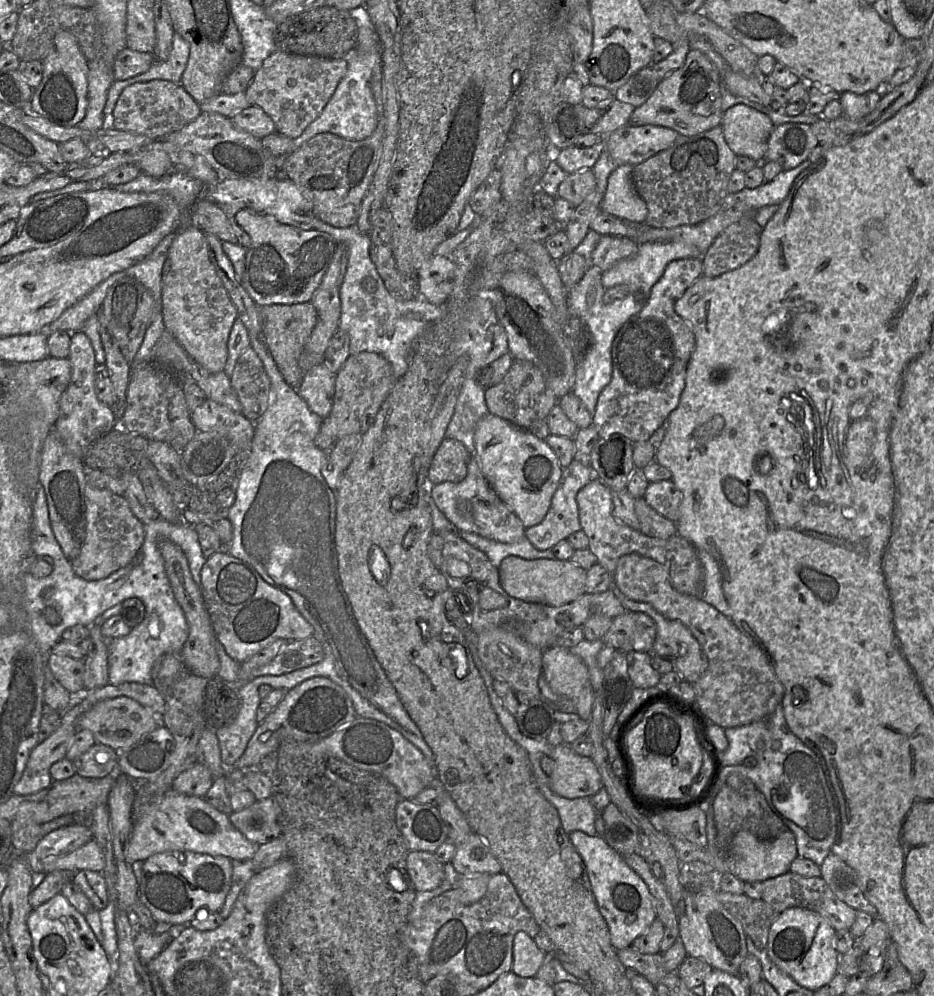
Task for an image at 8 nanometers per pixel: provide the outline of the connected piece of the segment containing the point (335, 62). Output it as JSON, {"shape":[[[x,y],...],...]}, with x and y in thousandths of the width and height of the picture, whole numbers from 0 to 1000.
{"shape":[[[297,50],[272,73],[262,96],[292,120],[297,134],[315,140],[344,114],[372,68],[369,58],[315,55]]]}

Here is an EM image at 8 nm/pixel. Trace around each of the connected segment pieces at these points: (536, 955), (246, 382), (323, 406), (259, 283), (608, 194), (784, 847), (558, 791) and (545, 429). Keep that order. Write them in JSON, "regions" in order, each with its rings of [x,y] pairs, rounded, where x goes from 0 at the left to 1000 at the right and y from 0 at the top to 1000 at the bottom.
{"regions":[[[[555,936],[549,944],[547,976],[561,982],[572,982],[581,967],[582,959],[565,938]]],[[[269,347],[256,357],[246,385],[258,406],[259,415],[269,423],[274,423],[286,411],[289,382]]],[[[347,362],[329,372],[318,390],[319,396],[329,405],[331,411],[345,421],[354,415],[359,384],[360,374],[355,373]]],[[[264,208],[255,212],[253,220],[269,239],[258,286],[274,306],[332,303],[357,261],[362,244],[348,233],[301,225],[293,218]]],[[[663,165],[654,173],[642,204],[642,212],[665,221],[685,225],[691,223],[694,210],[680,190],[678,170],[673,165]]],[[[844,832],[831,841],[816,843],[801,834],[786,837],[779,850],[781,877],[797,886],[817,886],[845,876],[848,864],[854,859],[852,841]]],[[[608,747],[592,751],[593,764],[588,790],[595,798],[607,801],[632,801],[646,790],[642,777],[632,760],[617,757]]],[[[549,360],[548,367],[537,383],[519,391],[518,399],[524,415],[566,433],[580,442],[589,437],[587,417],[599,401],[586,388],[579,371],[570,363]]]]}

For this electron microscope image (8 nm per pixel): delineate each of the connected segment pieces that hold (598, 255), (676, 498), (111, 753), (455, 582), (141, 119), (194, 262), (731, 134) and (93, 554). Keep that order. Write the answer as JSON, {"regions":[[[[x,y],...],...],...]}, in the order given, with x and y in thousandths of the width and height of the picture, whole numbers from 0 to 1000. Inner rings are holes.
{"regions":[[[[646,236],[634,253],[632,267],[638,267],[647,273],[665,261],[679,257],[683,249],[684,246],[676,240]]],[[[719,481],[695,484],[688,499],[706,516],[721,524],[726,522],[729,494]]],[[[101,746],[92,755],[77,764],[80,777],[90,781],[110,781],[125,776],[125,755],[107,746]]],[[[488,531],[469,534],[474,540],[475,561],[486,559],[503,568],[503,577],[499,581],[489,581],[479,577],[475,565],[471,571],[480,582],[482,592],[484,594],[494,593],[499,598],[497,600],[489,599],[488,602],[503,622],[503,632],[511,637],[536,629],[582,654],[593,650],[593,644],[600,637],[623,630],[635,618],[657,621],[671,614],[654,591],[639,596],[627,595],[620,601],[599,609],[566,605],[547,599],[536,587],[534,570],[527,566],[518,554],[498,544],[490,537]]],[[[162,80],[143,83],[132,89],[116,126],[126,131],[155,136],[163,141],[171,141],[195,130],[215,113],[213,104],[194,84]]],[[[204,224],[195,227],[186,235],[173,276],[177,331],[215,368],[226,374],[239,373],[244,357],[245,335],[255,315],[224,259],[221,234]]],[[[788,104],[774,112],[771,127],[787,156],[803,158],[812,165],[820,162],[821,141],[829,128],[820,114]]],[[[93,485],[92,537],[85,556],[75,562],[79,575],[92,582],[107,582],[136,567],[152,548],[154,525],[141,514],[136,502],[115,489],[104,490]]]]}

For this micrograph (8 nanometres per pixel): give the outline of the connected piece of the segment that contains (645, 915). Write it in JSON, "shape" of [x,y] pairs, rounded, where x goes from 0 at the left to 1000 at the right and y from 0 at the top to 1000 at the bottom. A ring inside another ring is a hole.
{"shape":[[[613,834],[608,840],[628,873],[636,903],[652,933],[654,949],[660,955],[676,951],[678,945],[692,936],[703,922],[691,886],[643,839],[634,840],[622,834]]]}

